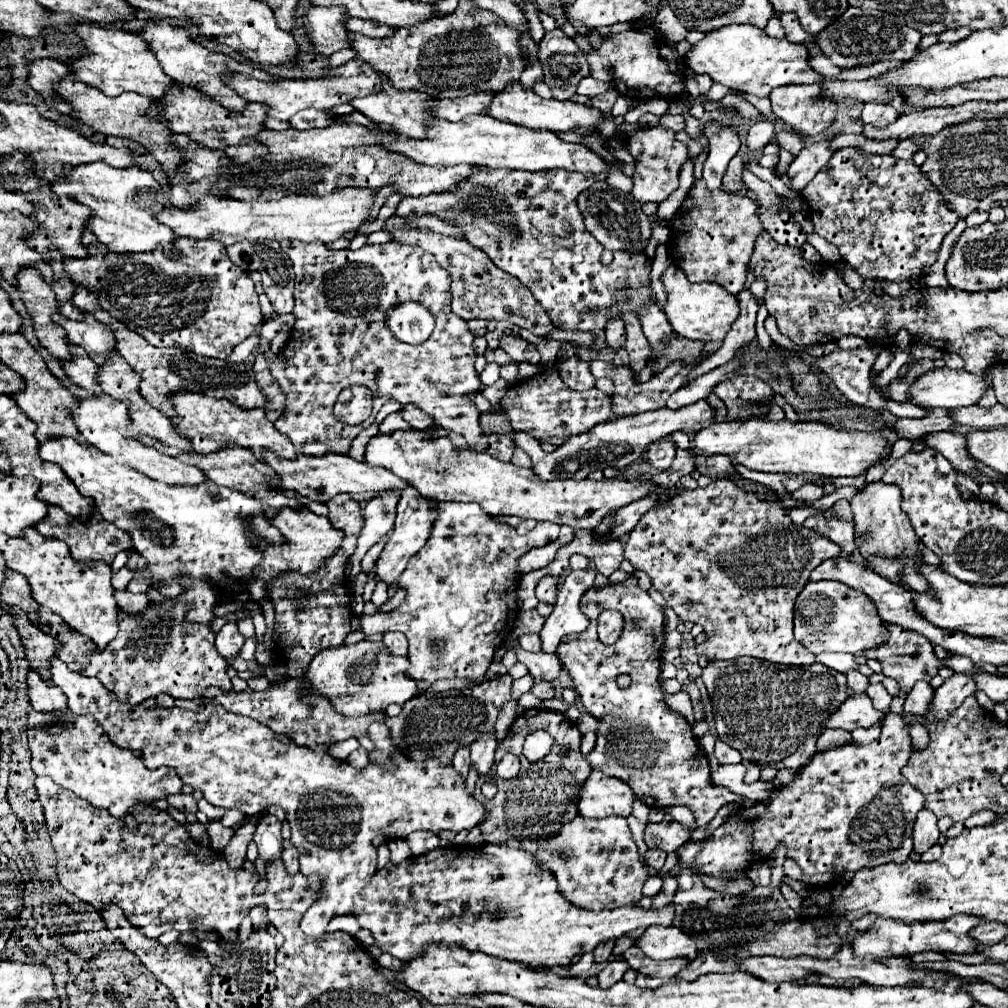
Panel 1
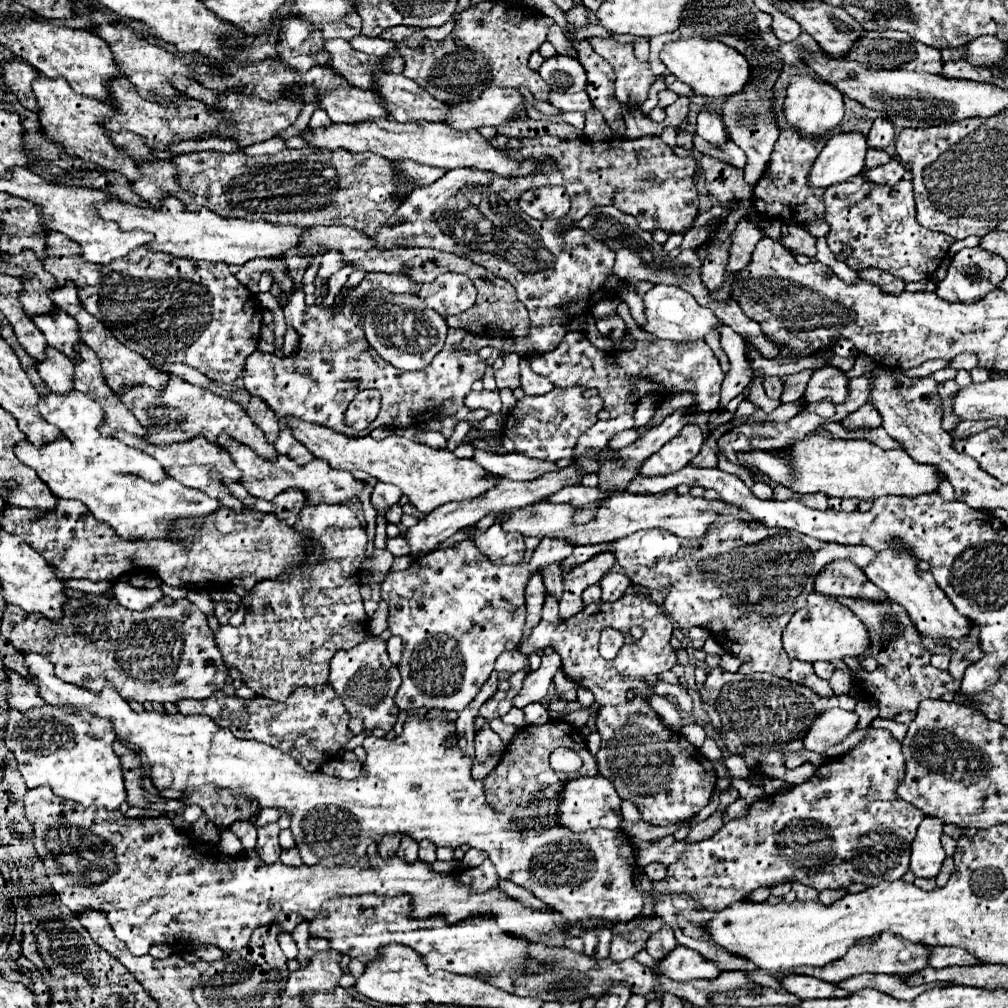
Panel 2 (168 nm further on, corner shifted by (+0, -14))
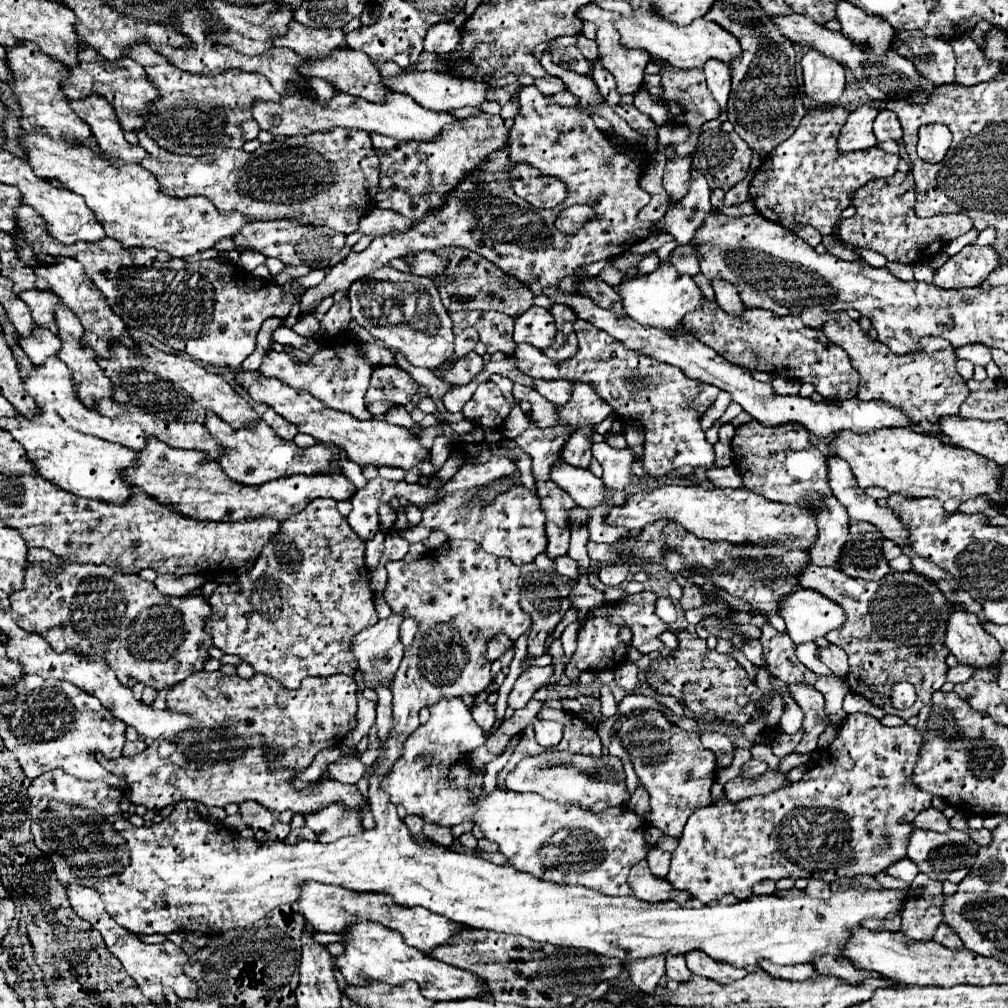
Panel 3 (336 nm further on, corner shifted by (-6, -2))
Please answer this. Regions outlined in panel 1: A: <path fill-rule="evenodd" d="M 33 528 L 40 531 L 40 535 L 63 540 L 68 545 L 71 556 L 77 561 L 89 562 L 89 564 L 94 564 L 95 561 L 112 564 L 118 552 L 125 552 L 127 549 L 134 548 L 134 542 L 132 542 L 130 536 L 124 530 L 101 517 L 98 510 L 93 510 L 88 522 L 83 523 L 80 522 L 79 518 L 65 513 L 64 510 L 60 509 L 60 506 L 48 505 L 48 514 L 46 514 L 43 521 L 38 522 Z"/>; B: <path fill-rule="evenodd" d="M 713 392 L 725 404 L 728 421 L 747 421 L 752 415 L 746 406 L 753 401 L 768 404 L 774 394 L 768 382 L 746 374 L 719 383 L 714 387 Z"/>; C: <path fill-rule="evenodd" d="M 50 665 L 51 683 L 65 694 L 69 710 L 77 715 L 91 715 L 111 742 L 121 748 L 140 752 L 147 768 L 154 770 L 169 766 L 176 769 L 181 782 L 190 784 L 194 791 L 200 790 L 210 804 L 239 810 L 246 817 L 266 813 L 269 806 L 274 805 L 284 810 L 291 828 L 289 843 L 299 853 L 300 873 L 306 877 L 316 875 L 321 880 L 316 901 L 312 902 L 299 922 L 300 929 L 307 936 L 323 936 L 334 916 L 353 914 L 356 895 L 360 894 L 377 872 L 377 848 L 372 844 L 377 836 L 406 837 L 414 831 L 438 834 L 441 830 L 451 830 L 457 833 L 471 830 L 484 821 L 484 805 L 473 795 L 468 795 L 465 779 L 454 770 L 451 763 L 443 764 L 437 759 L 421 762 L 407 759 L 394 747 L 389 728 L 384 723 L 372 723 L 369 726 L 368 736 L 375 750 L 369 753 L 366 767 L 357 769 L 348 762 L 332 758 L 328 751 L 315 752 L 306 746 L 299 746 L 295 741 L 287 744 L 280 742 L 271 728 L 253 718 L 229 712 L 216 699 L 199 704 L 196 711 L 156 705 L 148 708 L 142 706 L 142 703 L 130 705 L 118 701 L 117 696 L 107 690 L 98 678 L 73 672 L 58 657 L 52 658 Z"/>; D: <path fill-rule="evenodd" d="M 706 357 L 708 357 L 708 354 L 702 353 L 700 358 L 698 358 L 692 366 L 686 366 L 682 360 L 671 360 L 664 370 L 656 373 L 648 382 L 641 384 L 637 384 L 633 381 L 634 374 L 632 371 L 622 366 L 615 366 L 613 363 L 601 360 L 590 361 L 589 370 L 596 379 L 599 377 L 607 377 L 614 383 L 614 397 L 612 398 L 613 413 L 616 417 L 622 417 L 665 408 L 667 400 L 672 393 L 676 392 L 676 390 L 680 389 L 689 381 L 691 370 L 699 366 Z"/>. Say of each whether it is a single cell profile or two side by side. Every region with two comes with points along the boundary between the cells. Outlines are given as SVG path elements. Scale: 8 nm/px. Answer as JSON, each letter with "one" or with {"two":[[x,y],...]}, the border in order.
{"A":"one","B":"one","C":"one","D":"one"}

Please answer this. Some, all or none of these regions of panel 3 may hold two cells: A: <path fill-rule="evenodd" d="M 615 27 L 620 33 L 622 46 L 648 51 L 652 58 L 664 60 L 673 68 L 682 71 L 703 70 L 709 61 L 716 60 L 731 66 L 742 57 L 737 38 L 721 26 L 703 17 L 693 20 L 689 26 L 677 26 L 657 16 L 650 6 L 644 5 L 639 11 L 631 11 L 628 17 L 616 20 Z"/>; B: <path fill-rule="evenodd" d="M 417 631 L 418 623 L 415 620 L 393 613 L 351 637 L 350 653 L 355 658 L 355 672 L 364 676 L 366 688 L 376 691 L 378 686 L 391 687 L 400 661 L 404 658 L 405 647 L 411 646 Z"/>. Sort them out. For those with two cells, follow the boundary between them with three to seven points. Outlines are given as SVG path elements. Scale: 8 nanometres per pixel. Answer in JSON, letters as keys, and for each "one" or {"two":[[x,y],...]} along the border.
{"A":"one","B":{"two":[[405,619],[401,622],[398,629],[398,639],[404,647]]}}

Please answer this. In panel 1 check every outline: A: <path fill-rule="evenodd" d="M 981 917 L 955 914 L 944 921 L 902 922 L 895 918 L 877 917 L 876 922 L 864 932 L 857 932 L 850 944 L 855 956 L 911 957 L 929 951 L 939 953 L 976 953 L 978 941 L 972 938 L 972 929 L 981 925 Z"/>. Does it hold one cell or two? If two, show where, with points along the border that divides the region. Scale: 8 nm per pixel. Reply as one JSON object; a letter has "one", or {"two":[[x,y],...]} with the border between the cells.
{"A":"one"}

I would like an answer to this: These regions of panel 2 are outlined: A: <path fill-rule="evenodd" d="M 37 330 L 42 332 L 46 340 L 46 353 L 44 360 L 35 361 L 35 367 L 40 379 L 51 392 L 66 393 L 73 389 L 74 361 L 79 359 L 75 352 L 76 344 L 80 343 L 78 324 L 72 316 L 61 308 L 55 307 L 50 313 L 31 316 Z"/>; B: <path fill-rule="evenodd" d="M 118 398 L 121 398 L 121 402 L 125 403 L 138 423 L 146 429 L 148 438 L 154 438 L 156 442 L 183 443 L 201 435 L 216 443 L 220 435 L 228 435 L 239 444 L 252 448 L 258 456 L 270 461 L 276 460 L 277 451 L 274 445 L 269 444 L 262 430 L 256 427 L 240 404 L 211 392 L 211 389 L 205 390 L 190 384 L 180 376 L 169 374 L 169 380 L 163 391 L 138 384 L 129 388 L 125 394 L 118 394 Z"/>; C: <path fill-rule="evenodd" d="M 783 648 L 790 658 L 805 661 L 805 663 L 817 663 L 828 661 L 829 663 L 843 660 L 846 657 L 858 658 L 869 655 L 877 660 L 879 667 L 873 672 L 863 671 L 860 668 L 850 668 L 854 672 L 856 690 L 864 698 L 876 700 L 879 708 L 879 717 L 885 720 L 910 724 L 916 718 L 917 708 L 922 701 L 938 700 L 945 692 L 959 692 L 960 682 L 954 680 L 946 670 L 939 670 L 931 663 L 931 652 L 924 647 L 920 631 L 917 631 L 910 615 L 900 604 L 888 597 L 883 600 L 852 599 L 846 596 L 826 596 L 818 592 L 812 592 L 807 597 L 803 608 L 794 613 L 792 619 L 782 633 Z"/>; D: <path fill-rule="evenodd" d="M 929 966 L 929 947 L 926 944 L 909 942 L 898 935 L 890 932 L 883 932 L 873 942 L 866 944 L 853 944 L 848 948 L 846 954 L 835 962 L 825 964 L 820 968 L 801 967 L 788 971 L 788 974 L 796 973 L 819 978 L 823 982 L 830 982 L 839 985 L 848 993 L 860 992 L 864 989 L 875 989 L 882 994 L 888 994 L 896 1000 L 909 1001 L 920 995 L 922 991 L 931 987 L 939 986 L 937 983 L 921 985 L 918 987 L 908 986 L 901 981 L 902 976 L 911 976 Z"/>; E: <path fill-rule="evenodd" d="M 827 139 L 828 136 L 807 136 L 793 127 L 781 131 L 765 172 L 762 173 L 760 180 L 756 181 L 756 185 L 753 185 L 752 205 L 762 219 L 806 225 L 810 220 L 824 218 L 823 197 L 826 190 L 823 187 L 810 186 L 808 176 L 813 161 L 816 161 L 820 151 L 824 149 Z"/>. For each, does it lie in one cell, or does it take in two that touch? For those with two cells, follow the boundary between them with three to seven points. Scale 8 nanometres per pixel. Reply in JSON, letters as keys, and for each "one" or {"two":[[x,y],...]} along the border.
{"A":{"two":[[47,347],[55,347],[72,360]]},"B":"one","C":{"two":[[828,598],[845,605],[866,628],[870,641],[866,654]]},"D":{"two":[[900,977],[896,974],[862,972],[848,976],[839,984]]},"E":"one"}

